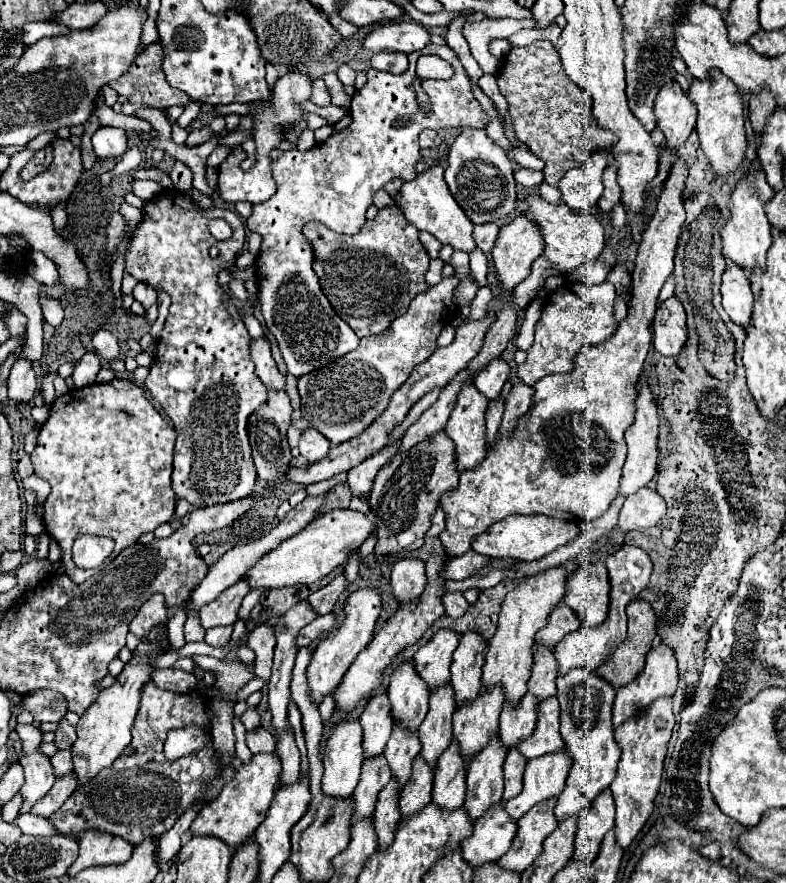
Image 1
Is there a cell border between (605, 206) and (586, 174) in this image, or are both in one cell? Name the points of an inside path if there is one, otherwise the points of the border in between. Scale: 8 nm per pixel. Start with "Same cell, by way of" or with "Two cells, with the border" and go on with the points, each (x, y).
Two cells, with the border (598, 210), (597, 203), (604, 191), (602, 176), (608, 165), (610, 154)

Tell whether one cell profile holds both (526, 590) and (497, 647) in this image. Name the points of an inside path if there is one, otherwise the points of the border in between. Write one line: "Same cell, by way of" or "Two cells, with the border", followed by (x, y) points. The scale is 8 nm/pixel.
Same cell, by way of (522, 639)

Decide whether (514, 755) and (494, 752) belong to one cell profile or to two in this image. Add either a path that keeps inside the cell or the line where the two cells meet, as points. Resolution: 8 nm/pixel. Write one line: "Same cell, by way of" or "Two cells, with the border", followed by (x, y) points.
Two cells, with the border (503, 801), (502, 794), (505, 786), (503, 777), (503, 765), (506, 756), (508, 755), (508, 750)

